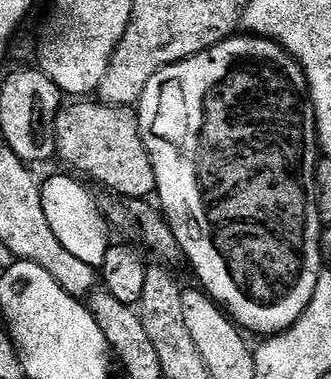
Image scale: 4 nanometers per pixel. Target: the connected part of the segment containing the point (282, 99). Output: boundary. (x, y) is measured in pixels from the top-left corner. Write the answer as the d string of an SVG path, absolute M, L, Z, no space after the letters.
M237 33L228 39L224 39L221 43L216 43L211 49L207 49L203 53L193 55L190 59L184 59L182 63L167 65L163 69L159 69L159 73L155 73L149 78L140 99L138 99L135 104L137 114L136 134L139 138L141 137L141 143L145 146L146 152L144 152L144 154L147 156L148 166L151 168L152 182L154 184L157 182L157 195L161 198L161 203L159 202L160 210L163 212L165 220L169 223L169 228L173 230L175 241L181 247L182 256L184 256L186 260L189 258L189 263L193 266L193 271L197 274L198 281L202 283L200 286L203 288L204 294L207 295L218 308L223 309L225 315L228 316L238 328L244 329L246 332L254 331L255 334L261 335L259 337L270 337L289 330L305 311L306 305L309 304L309 297L311 294L310 288L308 286L304 287L304 285L301 284L301 250L305 247L305 191L301 188L301 142L305 139L305 123L301 120L301 99L297 96L297 91L293 88L293 83L289 80L288 73L281 68L285 62L287 63L285 52L272 40L263 39L248 33Z

